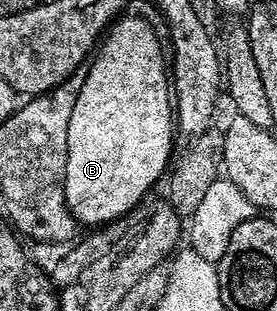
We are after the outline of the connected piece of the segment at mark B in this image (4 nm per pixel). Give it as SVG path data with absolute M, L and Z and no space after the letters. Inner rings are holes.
M125 16L115 19L105 33L90 64L88 78L84 78L84 86L80 86L76 94L72 118L68 118L64 194L70 214L79 225L105 226L137 209L147 199L146 191L161 178L162 171L164 176L172 160L170 139L176 136L176 128L172 123L172 84L168 79L168 60L162 57L164 44L158 41L148 21L138 16Z

